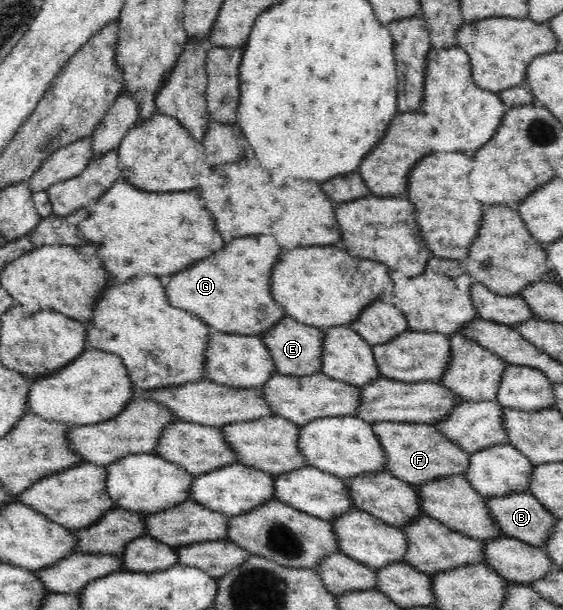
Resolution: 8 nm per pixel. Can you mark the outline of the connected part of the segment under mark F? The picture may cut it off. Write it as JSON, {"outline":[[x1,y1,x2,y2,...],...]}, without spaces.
{"outline":[[393,421,371,422,374,433,385,451,385,467,397,480,411,486,421,486,443,476,459,476,469,468,469,456,460,446,453,444,427,423,402,423]]}

